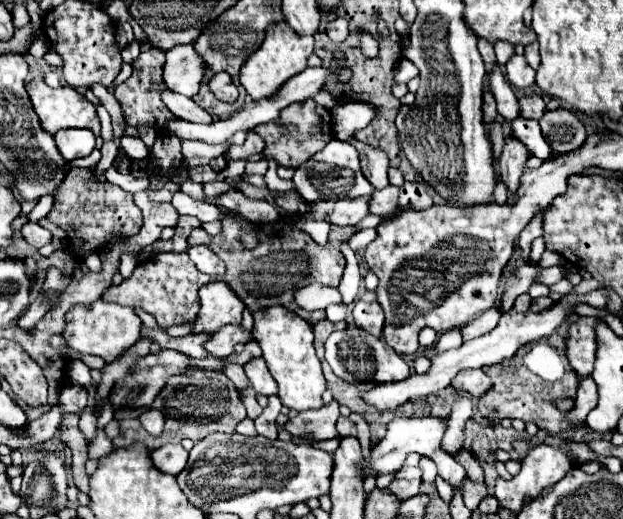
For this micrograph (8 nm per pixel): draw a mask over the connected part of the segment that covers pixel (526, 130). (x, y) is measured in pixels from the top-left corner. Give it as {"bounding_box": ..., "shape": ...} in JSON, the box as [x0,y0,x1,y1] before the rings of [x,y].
{"bounding_box":[510,117,550,161],"shape":[[[518,117],[510,123],[512,127],[512,135],[524,143],[524,147],[528,149],[530,155],[546,161],[550,157],[550,145],[544,141],[542,133],[540,133],[540,127],[538,127],[538,121],[532,121],[532,119],[524,119],[524,117]]]}

